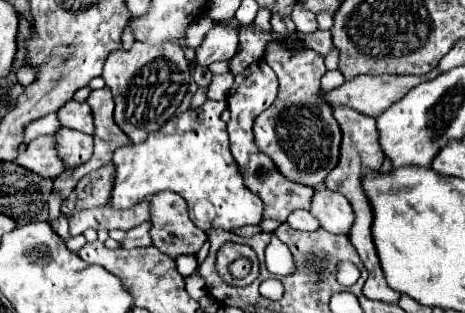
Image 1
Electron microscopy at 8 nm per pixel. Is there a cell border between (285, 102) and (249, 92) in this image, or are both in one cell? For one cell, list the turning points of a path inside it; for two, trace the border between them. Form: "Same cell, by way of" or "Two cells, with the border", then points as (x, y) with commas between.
Two cells, with the border (264, 58), (265, 62), (268, 63), (276, 74), (279, 81), (279, 91), (274, 103), (256, 117), (255, 125), (253, 126), (255, 135)

